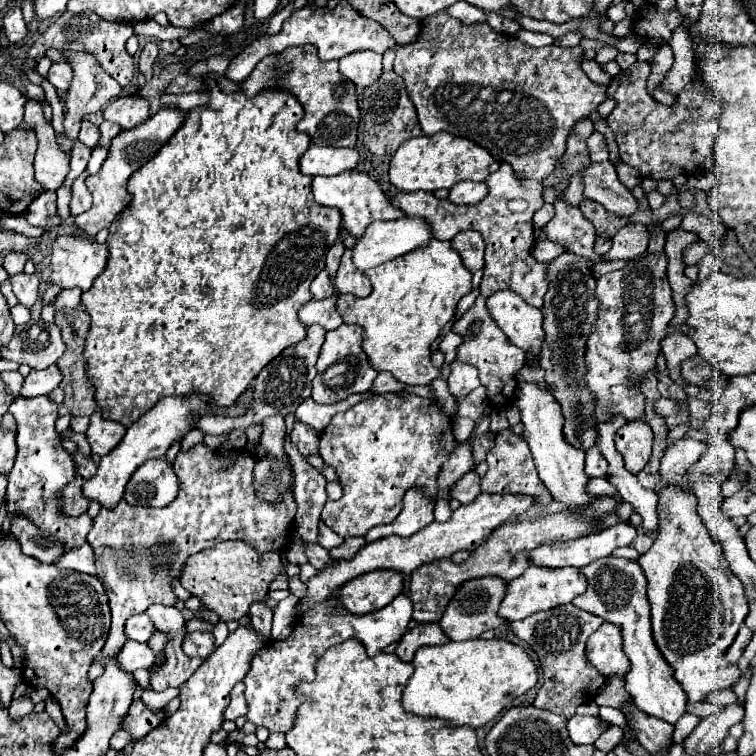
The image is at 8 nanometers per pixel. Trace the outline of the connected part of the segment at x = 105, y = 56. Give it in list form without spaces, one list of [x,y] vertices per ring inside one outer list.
[[[64,12],[44,34],[40,34],[36,38],[36,42],[26,50],[26,58],[28,62],[34,62],[38,56],[44,56],[50,48],[56,50],[64,50],[64,48],[74,48],[74,50],[82,50],[82,52],[90,52],[94,54],[94,58],[98,60],[98,64],[120,84],[120,86],[128,86],[134,78],[134,56],[130,56],[126,52],[126,40],[134,34],[132,26],[128,22],[106,22],[104,18],[100,18],[94,12],[80,12],[80,14],[72,14],[72,12]]]

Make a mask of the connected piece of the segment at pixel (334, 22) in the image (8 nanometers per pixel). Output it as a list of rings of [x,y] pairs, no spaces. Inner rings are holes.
[[[340,2],[334,10],[320,8],[320,6],[304,6],[304,8],[296,10],[284,22],[284,26],[278,34],[262,36],[260,40],[252,42],[242,54],[238,54],[226,70],[226,78],[230,78],[232,82],[244,82],[244,78],[250,76],[254,66],[262,58],[266,58],[268,54],[282,52],[288,46],[306,46],[306,44],[314,44],[318,48],[320,60],[340,60],[342,56],[346,56],[350,52],[356,52],[356,50],[374,50],[374,52],[382,54],[384,50],[394,46],[394,40],[384,26],[380,26],[378,22],[374,22],[370,18],[364,18],[352,6],[348,6],[346,2]]]

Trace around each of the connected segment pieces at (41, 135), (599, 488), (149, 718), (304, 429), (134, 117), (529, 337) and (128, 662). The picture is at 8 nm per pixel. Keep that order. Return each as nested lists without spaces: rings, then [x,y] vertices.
[[[28,100],[24,122],[38,136],[38,150],[36,150],[36,158],[34,158],[36,182],[40,182],[44,190],[60,188],[70,170],[68,156],[60,150],[52,122],[46,120],[42,106],[36,100]]]
[[[590,478],[588,484],[586,484],[586,492],[592,494],[592,496],[606,496],[606,494],[612,494],[612,496],[620,498],[618,492],[616,492],[616,488],[614,488],[606,478]]]
[[[142,700],[132,704],[132,710],[128,712],[128,722],[126,722],[126,732],[132,736],[132,742],[138,742],[144,738],[152,728],[156,728],[164,720],[164,714],[150,712]]]
[[[296,422],[294,430],[290,432],[290,442],[292,442],[294,448],[300,450],[300,454],[316,456],[318,454],[318,444],[320,444],[320,434],[314,428]]]
[[[124,96],[124,98],[118,98],[116,102],[112,102],[104,108],[104,120],[116,122],[122,130],[136,128],[138,124],[146,122],[148,118],[150,118],[148,102],[142,98],[132,100],[130,96]]]
[[[512,290],[494,292],[492,298],[488,298],[486,306],[488,314],[494,318],[494,322],[502,328],[502,332],[510,338],[512,344],[538,356],[544,340],[542,312],[538,308],[528,306]]]
[[[126,640],[124,646],[118,650],[118,654],[114,656],[114,664],[120,670],[126,670],[128,674],[132,674],[138,668],[152,666],[154,660],[156,656],[152,656],[152,650],[148,648],[148,644],[132,642],[132,640]]]

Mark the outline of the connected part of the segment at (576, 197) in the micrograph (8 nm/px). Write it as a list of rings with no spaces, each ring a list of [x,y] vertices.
[[[585,168],[576,172],[576,174],[570,178],[570,186],[568,186],[566,192],[564,192],[564,200],[570,202],[570,204],[574,204],[574,206],[578,206],[580,198],[584,198],[584,196],[582,196],[582,190],[584,190],[584,188],[582,188],[584,170]]]

